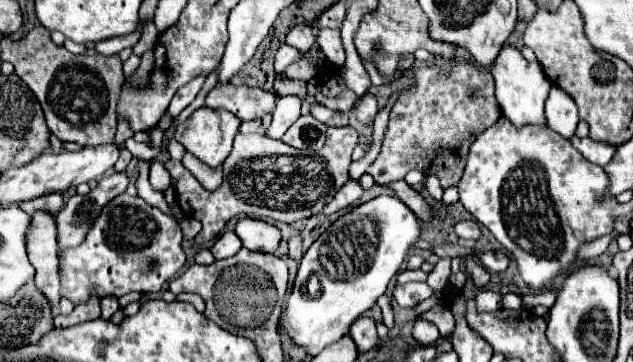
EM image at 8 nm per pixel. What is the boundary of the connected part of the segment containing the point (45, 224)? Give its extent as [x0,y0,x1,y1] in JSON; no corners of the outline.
[27,212,61,312]

